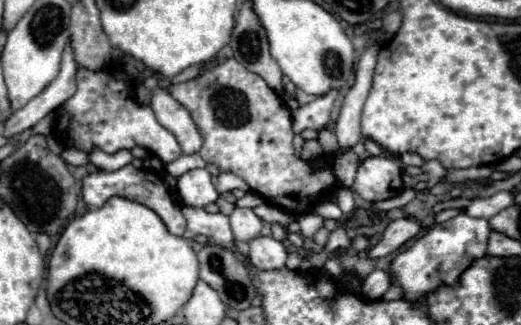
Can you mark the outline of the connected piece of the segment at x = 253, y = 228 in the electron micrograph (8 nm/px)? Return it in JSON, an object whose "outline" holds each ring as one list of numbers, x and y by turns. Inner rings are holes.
{"outline":[[234,208,230,214,230,226,236,240,240,242,250,242,262,232,262,220,254,214,252,208]]}

